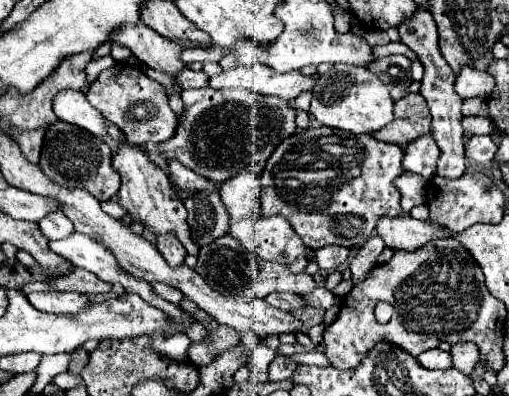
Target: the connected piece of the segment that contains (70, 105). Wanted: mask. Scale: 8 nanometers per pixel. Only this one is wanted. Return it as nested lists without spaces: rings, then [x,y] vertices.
[[[73,89],[59,91],[53,97],[53,111],[61,121],[83,127],[85,131],[91,131],[97,137],[105,135],[103,115],[99,115],[99,111],[91,107],[83,91],[73,91]]]

